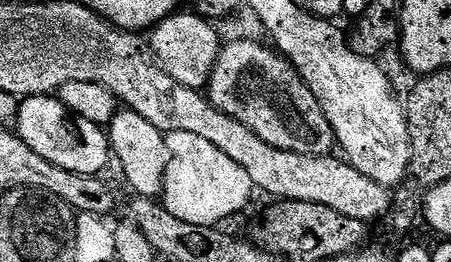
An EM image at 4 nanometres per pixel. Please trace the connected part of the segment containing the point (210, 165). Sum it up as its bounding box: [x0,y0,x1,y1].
[162,132,254,227]

